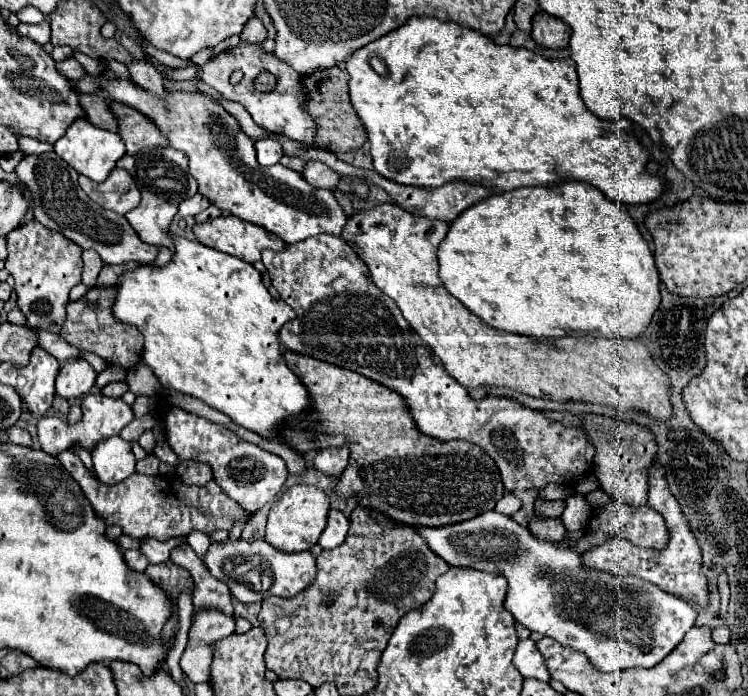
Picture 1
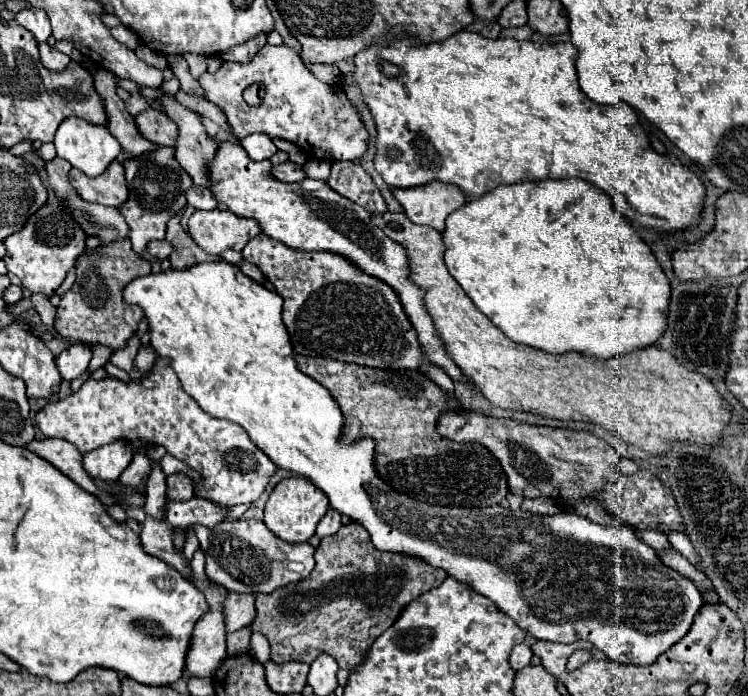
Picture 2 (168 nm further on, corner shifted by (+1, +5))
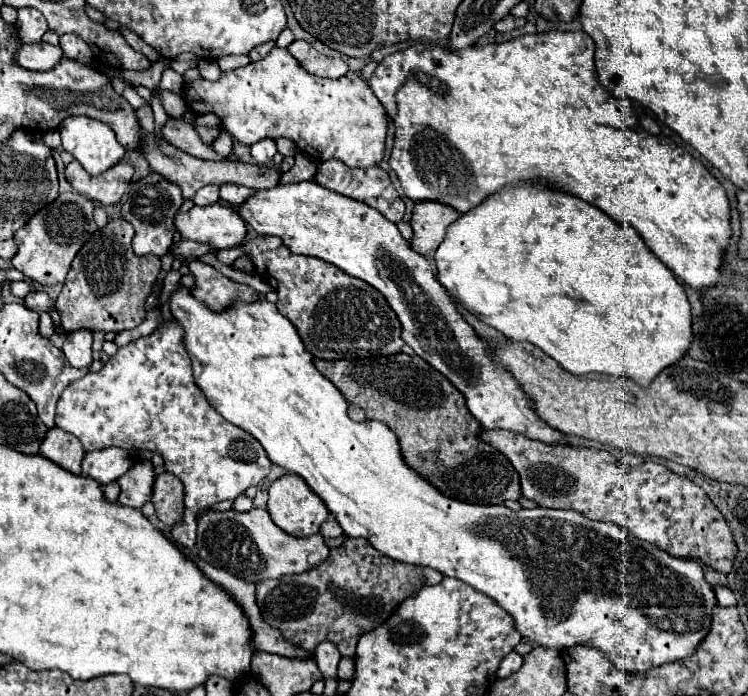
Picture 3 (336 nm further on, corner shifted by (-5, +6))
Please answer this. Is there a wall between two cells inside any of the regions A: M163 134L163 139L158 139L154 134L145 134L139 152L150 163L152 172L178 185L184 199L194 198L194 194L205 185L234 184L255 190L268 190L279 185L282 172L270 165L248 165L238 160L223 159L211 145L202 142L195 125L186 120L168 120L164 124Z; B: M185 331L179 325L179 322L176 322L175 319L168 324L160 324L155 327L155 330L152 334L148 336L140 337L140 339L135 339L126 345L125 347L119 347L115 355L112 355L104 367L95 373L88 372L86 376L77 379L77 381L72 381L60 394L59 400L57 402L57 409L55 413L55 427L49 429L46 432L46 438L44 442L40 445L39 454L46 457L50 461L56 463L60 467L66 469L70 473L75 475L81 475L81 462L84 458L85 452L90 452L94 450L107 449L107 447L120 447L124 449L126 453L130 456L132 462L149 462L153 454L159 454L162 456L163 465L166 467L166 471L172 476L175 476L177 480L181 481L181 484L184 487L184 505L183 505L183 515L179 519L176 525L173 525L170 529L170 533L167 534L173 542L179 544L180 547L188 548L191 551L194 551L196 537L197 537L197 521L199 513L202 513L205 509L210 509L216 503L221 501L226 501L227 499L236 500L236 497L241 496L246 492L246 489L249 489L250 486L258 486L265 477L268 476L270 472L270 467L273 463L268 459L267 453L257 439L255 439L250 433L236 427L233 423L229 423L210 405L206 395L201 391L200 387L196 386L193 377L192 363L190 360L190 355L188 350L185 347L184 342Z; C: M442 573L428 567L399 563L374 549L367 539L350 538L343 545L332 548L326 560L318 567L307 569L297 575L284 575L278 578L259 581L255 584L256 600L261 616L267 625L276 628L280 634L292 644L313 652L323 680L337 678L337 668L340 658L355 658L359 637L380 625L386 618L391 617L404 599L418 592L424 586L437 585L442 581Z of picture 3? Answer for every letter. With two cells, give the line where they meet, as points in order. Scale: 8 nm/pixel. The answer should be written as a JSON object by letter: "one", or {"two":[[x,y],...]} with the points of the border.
{"A":{"two":[[163,139],[187,154],[200,159],[219,160],[222,158]]},"B":{"two":[[55,427],[58,426],[71,432],[79,440],[85,451]]},"C":{"two":[[313,651],[322,640],[330,640],[342,656]]}}

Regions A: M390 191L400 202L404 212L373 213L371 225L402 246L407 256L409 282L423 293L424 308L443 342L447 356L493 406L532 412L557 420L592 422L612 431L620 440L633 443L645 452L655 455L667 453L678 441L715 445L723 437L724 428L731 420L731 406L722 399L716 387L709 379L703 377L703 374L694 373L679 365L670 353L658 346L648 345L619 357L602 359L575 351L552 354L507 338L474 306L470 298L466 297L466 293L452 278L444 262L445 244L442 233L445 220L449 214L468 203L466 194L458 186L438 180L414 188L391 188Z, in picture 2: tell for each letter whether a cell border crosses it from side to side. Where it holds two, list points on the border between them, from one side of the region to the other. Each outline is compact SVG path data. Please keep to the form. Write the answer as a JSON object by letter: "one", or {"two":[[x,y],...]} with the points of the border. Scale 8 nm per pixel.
{"A":{"two":[[404,211],[415,223],[429,225],[441,233]]}}

